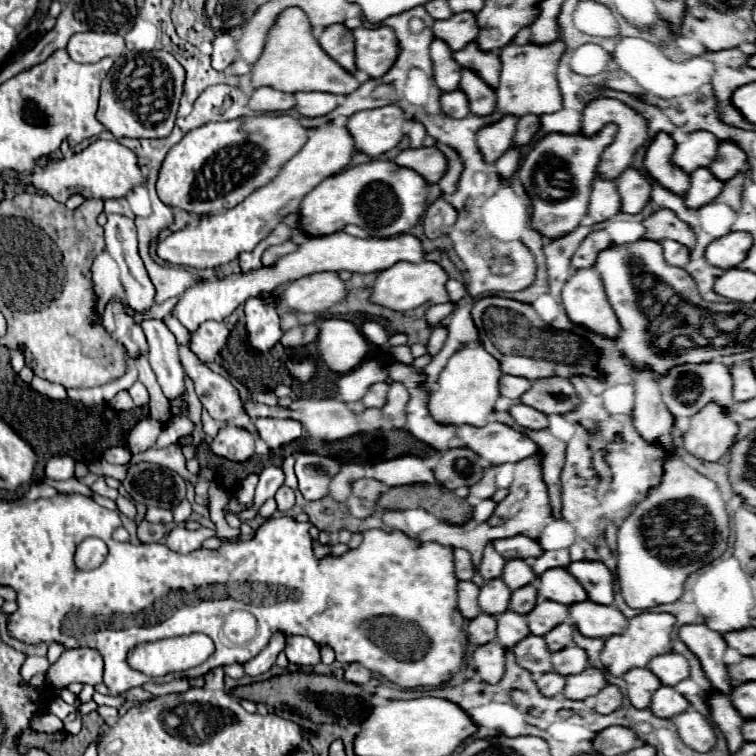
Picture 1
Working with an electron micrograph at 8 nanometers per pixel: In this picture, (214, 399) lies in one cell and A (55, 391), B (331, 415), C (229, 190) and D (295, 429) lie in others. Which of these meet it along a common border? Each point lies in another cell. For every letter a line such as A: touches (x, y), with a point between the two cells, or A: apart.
A: apart
B: touches (247, 411)
C: apart
D: touches (255, 426)

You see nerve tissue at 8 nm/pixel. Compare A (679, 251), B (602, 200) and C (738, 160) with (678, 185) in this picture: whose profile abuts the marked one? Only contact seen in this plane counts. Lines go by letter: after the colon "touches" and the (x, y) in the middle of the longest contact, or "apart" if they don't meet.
A: apart
B: apart
C: apart

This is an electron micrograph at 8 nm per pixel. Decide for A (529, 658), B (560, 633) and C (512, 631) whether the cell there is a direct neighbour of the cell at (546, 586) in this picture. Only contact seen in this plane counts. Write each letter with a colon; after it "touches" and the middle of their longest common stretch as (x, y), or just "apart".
A: apart
B: apart
C: apart

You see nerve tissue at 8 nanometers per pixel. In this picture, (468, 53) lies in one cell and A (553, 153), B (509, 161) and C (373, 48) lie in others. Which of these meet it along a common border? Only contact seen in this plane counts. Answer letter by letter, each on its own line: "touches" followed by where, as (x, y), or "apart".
A: apart
B: apart
C: apart

